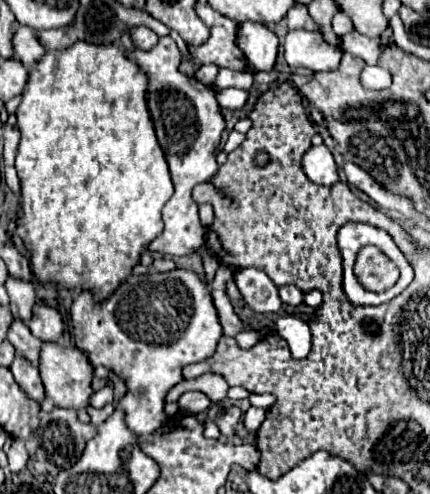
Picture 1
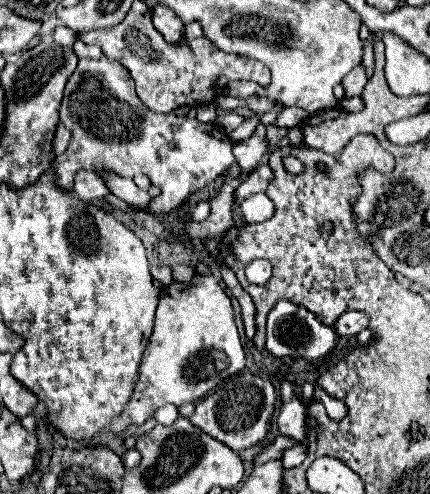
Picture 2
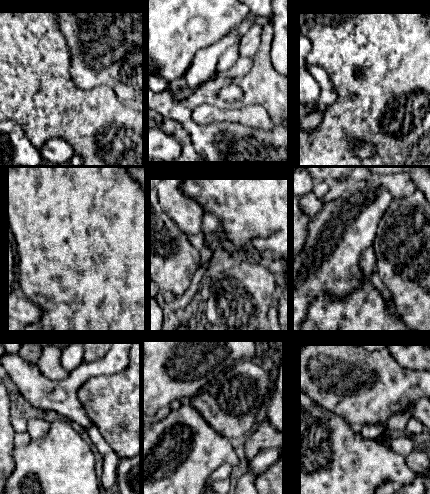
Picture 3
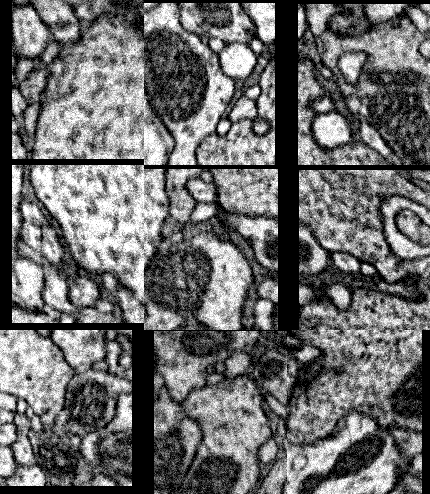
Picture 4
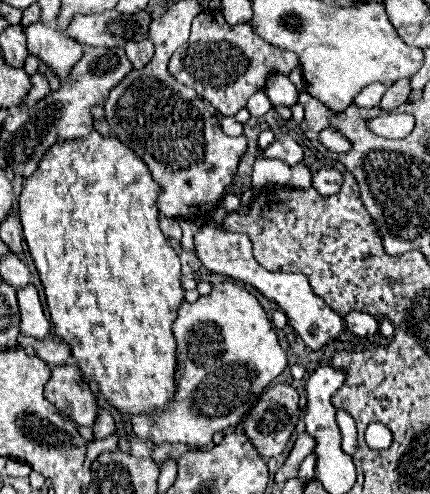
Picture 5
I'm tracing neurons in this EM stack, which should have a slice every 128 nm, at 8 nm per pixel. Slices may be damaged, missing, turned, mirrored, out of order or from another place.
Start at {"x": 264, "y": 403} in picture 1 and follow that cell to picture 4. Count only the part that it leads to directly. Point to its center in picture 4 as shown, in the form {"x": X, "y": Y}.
{"x": 305, "y": 354}

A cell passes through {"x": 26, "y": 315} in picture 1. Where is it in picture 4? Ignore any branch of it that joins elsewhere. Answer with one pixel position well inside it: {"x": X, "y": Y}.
{"x": 53, "y": 252}

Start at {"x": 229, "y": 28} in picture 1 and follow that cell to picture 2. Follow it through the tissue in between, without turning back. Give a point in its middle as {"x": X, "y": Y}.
{"x": 194, "y": 73}

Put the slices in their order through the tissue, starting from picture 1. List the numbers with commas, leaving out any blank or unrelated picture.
1, 4, 5, 3, 2

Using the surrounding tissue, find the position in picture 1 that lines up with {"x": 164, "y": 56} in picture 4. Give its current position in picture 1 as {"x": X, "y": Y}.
{"x": 157, "y": 97}

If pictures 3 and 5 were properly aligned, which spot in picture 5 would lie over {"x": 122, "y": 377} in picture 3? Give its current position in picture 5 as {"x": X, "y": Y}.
{"x": 293, "y": 230}

